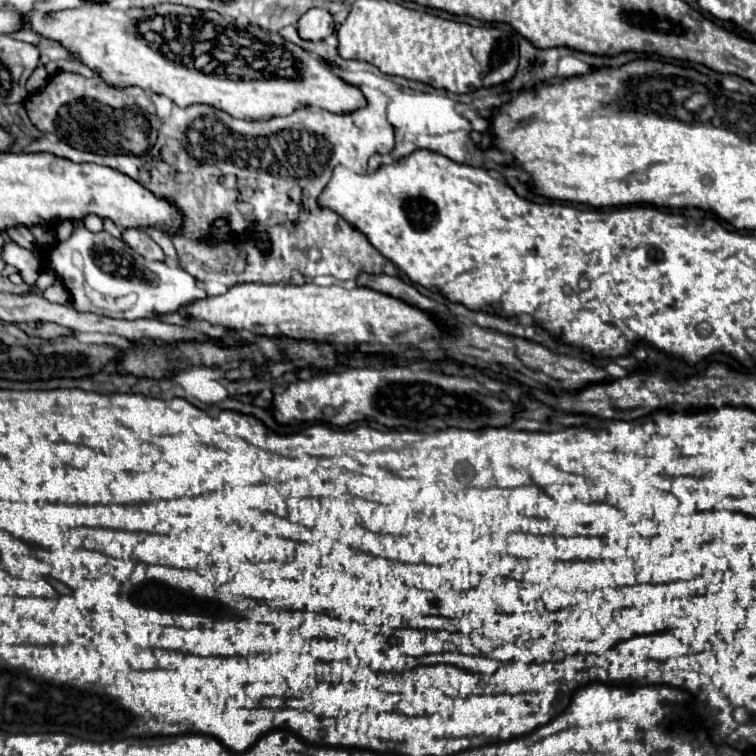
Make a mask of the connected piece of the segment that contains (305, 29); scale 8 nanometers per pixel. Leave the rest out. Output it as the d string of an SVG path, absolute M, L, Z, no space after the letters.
M322 8L308 10L300 18L298 26L300 26L300 38L310 42L320 42L330 34L334 34L334 18L328 10L322 10Z

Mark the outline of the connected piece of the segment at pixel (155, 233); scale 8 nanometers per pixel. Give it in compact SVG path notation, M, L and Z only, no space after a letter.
M146 228L146 232L150 234L150 238L162 248L166 256L178 259L177 252L172 241L163 233L158 230L158 228Z

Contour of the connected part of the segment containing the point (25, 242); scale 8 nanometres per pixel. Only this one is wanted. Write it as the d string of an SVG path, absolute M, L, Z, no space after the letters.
M14 226L14 228L8 230L8 234L22 248L26 248L26 250L34 250L36 248L36 240L34 240L30 228L26 228L26 226Z

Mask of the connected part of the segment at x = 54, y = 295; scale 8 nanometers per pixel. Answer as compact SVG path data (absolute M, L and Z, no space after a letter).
M50 286L48 290L44 290L44 298L56 304L70 304L70 296L64 286Z

